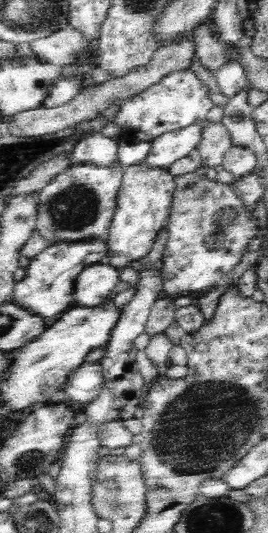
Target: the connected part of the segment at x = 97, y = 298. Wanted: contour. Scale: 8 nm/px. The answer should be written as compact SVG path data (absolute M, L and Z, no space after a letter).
M111 264L88 266L75 281L75 306L95 309L109 302L109 296L117 282L118 271Z

